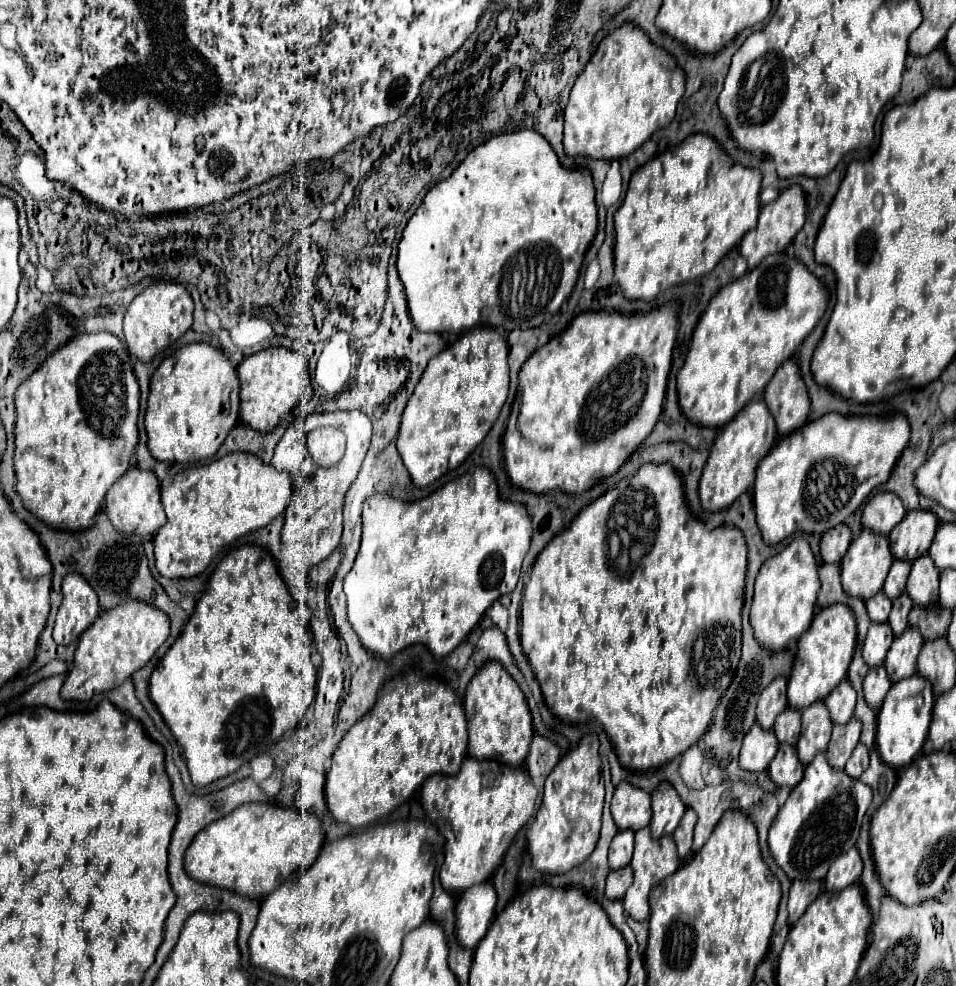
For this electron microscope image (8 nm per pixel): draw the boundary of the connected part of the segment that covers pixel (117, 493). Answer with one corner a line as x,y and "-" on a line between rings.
137,466
129,468
107,492
105,496
105,514
109,516
115,530
125,534
155,534
165,522
165,510
159,500
159,480
151,470
141,470

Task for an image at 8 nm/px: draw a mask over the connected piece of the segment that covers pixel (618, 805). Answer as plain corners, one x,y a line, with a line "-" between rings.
621,782
613,794
611,814
619,830
641,830
651,820
651,806
649,806
647,792

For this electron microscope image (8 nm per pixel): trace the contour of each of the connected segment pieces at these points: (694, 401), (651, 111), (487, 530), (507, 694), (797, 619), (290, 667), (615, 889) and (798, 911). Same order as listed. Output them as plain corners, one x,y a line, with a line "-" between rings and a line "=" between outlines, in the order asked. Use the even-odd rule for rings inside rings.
787,254
767,256
755,270
749,270
743,278
723,286
707,310
701,314
683,368
677,374
677,394
681,412
697,426
723,428
735,418
735,414
765,388
767,380
779,368
777,362
787,360
801,342
809,336
811,328
827,310
827,290
823,284
803,266
799,260
=
623,24
599,44
591,62
575,80
565,106
565,154
601,160
629,156
653,132
673,120
683,92
685,74
675,58
657,48
643,30
-
605,42
611,42
609,50
=
475,468
473,474
463,474
457,480
447,482
443,488
439,488
437,492
433,492
431,496
427,496
425,500
419,500
419,502
403,502
403,500
395,500
395,498
391,498
387,494
371,496
365,502
365,508
363,508
363,540
361,540
361,548
359,548
355,564
353,564
353,568
351,568
351,572
347,574
347,580
345,580
347,622
355,628
357,636
363,642
363,646
367,650
371,650
373,654
379,654
385,660
393,658
397,652
401,652
403,648
413,646
413,644
423,644
423,646
427,646
431,650
431,654
435,658
443,658
449,652
453,652
467,638
467,634
477,626
477,622
481,620
485,610
499,596
511,592
517,586
521,564
523,564
523,558
525,558
525,554
529,550
529,542
531,542
531,518
527,514
527,508
523,504
513,504
513,502
501,500
499,494
497,494
495,478
487,468
=
487,662
469,682
465,692
465,716
469,728
467,754
475,760
499,760
507,766
523,766
527,748
535,736
525,694
499,662
=
795,538
783,552
765,560
755,578
755,594
751,604
751,626
755,640
771,652
787,648
791,640
797,640
811,626
817,592
819,576
815,556
803,538
=
243,546
221,560
181,636
153,670
149,696
181,744
195,786
229,776
257,754
267,752
283,732
295,730
313,706
317,684
317,670
311,662
313,640
305,632
307,626
291,618
293,602
271,554
259,546
=
623,868
623,870
611,870
607,874
607,884
605,884
605,896
609,900
621,900
627,892
627,888
631,886
633,880
633,872
631,868
=
795,880
789,892
789,924
795,924
807,906
819,896
821,882
819,880

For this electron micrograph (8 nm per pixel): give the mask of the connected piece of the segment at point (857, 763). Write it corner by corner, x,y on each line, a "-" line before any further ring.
857,744
855,752
851,754
851,758
845,766
845,774
849,774
851,778
857,780
867,768
869,768
869,750
863,744

